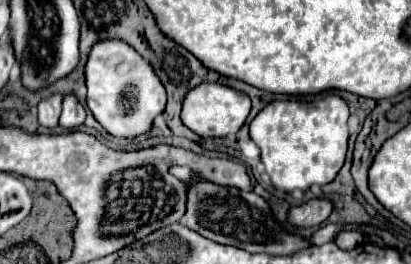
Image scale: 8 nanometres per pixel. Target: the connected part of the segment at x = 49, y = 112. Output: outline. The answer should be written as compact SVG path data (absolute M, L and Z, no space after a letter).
M50 95L38 103L38 121L42 127L56 127L62 111L62 95Z

